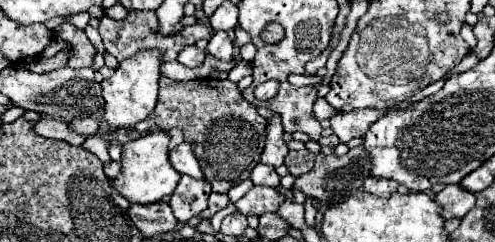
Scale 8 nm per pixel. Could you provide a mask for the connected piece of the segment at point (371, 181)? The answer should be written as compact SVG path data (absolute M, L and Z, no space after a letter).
M370 176L364 180L364 190L374 194L374 196L380 196L380 198L388 198L392 196L396 190L398 190L398 182L394 180L386 180L386 178L376 178L376 176Z

